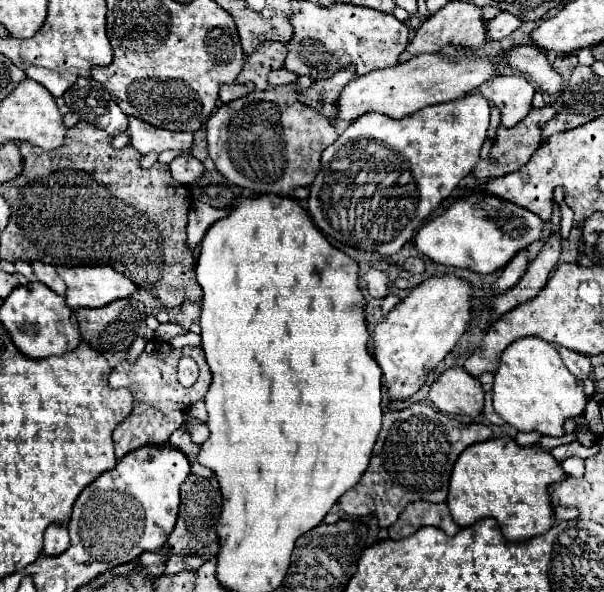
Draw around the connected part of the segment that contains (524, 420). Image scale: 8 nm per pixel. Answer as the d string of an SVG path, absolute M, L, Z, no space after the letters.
M523 337L503 351L493 393L493 407L505 423L517 431L537 431L547 437L563 437L563 423L571 417L581 417L587 405L583 383L569 373L557 349L537 337Z

